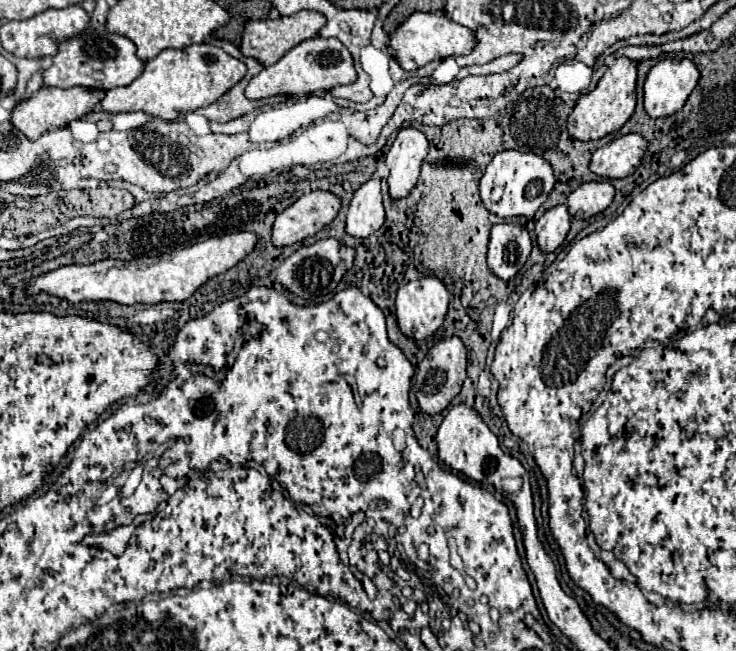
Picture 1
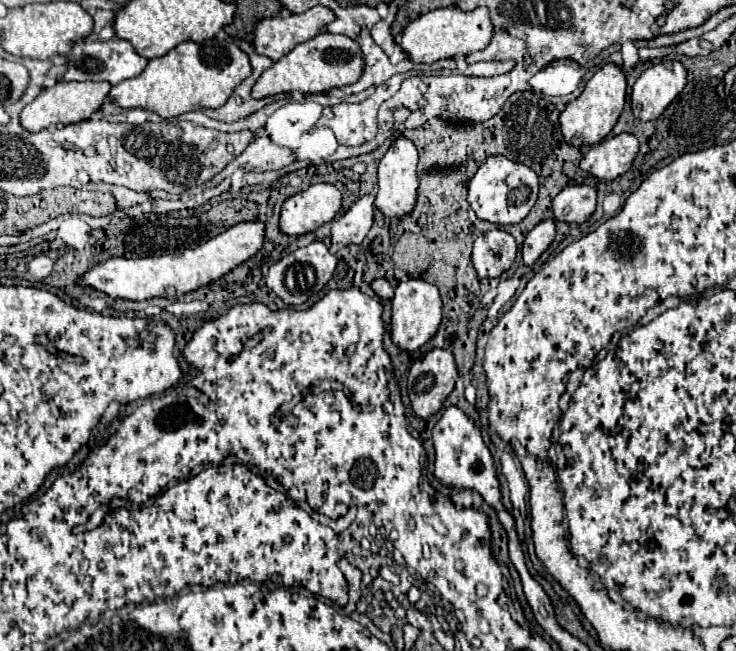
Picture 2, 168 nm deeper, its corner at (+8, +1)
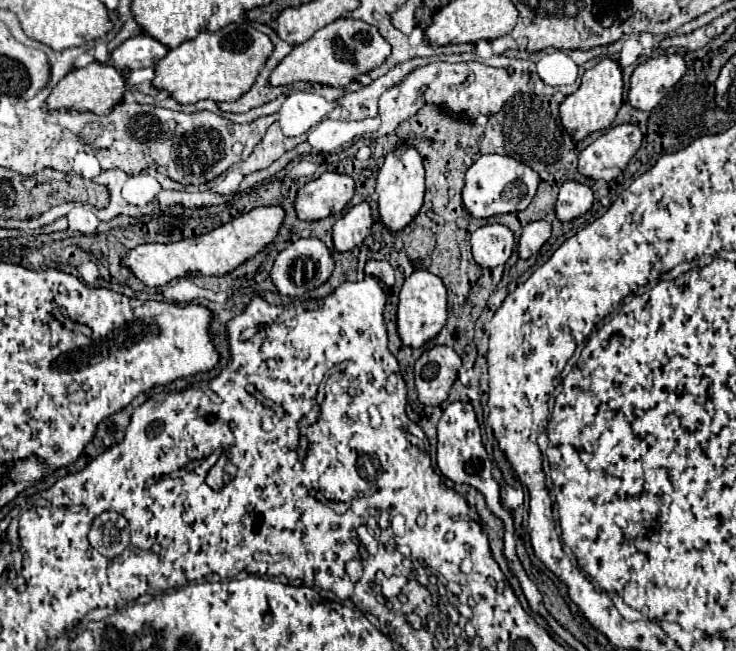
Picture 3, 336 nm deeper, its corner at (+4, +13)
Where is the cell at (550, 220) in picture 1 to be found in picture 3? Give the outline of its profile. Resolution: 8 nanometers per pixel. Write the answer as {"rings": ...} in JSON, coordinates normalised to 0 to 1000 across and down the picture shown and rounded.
{"rings":[[[723,339],[712,349],[707,370],[704,370],[704,392],[707,398],[717,398],[734,386],[734,379],[747,364],[747,343],[742,339]]]}

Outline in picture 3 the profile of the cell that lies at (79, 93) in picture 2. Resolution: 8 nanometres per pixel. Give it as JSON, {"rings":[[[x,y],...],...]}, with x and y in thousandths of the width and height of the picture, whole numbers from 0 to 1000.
{"rings":[[[122,97],[117,103],[101,106],[98,112],[92,112],[68,143],[63,164],[65,167],[103,167],[103,171],[125,171],[130,177],[147,177],[147,171],[152,171],[152,164],[158,158],[166,155],[171,140],[171,124],[166,118],[166,112],[152,103],[152,100],[141,100],[141,97]]]}

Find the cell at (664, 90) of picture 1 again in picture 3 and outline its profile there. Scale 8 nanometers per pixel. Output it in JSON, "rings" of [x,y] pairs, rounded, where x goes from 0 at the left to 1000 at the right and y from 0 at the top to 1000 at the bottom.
{"rings":[[[905,81],[905,84],[897,84],[897,88],[889,88],[889,91],[880,91],[878,97],[867,100],[859,112],[859,146],[853,143],[853,155],[859,158],[859,164],[864,167],[872,167],[872,171],[883,171],[894,161],[894,155],[902,149],[902,143],[916,134],[927,115],[932,109],[932,97],[927,91],[927,84],[921,81]]]}

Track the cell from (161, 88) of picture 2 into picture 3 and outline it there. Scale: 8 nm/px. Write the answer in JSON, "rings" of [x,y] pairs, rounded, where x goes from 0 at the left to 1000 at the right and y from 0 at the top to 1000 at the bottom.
{"rings":[[[315,35],[293,51],[272,51],[266,60],[247,66],[212,97],[209,134],[226,137],[242,158],[266,158],[272,152],[321,155],[340,140],[353,106],[372,78],[364,54],[342,38]]]}

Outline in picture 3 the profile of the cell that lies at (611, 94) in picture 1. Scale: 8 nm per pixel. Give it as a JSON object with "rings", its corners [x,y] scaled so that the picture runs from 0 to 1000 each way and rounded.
{"rings":[[[818,91],[813,100],[793,109],[785,140],[772,146],[761,161],[761,186],[764,186],[766,198],[774,204],[774,210],[780,210],[783,217],[791,217],[802,204],[823,198],[834,186],[834,180],[845,161],[845,131],[848,131],[845,106],[832,91]]]}

